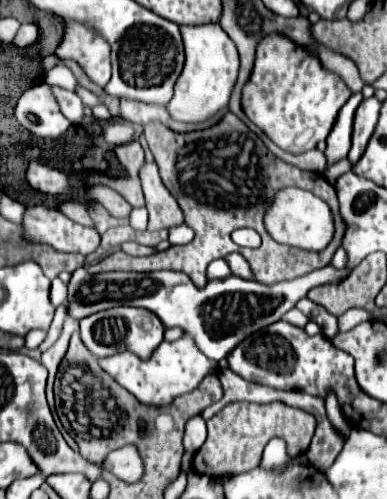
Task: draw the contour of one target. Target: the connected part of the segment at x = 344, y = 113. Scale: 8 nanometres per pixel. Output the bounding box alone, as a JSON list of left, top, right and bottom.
[324,92,364,166]

